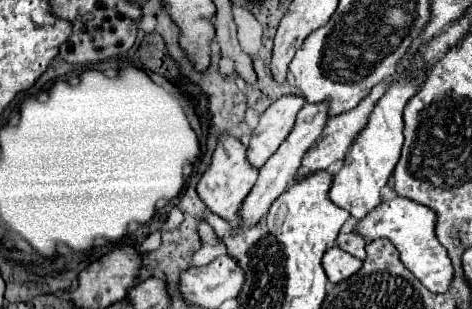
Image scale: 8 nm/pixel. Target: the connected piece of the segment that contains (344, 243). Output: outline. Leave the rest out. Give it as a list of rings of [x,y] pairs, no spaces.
[[[340,232],[340,236],[338,236],[336,242],[338,242],[340,248],[344,248],[348,254],[356,256],[358,260],[366,258],[366,250],[364,250],[366,240],[362,236],[358,236],[356,232]]]

